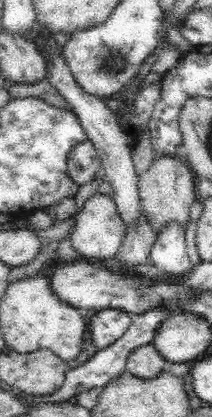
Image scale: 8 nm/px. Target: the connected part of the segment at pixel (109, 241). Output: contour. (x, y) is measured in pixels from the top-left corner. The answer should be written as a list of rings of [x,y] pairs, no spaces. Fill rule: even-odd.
[[[96,191],[92,197],[88,198],[88,201],[85,201],[69,238],[74,251],[84,260],[112,262],[126,233],[127,228],[119,216],[115,201],[110,195]]]

